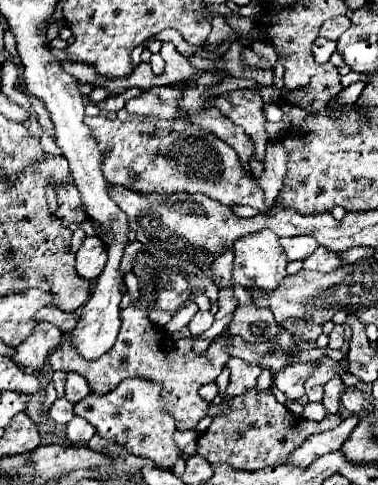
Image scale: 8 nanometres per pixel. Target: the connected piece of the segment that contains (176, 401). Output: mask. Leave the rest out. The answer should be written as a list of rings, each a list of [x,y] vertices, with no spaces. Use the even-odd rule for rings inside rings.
[[[141,297],[139,305],[141,307],[129,305],[127,309],[121,311],[121,331],[119,331],[117,343],[101,359],[83,361],[83,357],[79,357],[75,353],[73,341],[65,339],[61,343],[61,347],[55,349],[55,353],[51,353],[51,359],[49,359],[51,369],[53,371],[75,371],[75,373],[83,375],[87,379],[91,391],[99,393],[99,395],[105,395],[107,391],[115,389],[123,379],[131,379],[131,377],[139,377],[139,379],[159,383],[163,387],[161,395],[167,401],[165,411],[169,415],[173,415],[175,427],[181,431],[183,429],[195,429],[197,423],[209,411],[209,403],[199,397],[199,389],[219,377],[227,359],[231,357],[229,347],[223,347],[219,343],[211,343],[207,353],[201,357],[197,357],[193,353],[179,355],[171,345],[163,345],[161,335],[167,335],[167,331],[163,331],[163,327],[149,321],[149,317],[147,317],[151,311],[149,301],[145,297]]]

